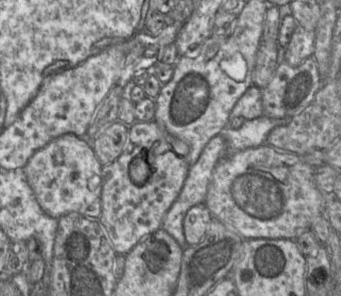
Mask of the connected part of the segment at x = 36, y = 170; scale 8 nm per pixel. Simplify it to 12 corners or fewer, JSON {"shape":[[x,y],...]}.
{"shape":[[63,134],[23,167],[59,219],[101,214],[102,165],[85,137]]}

